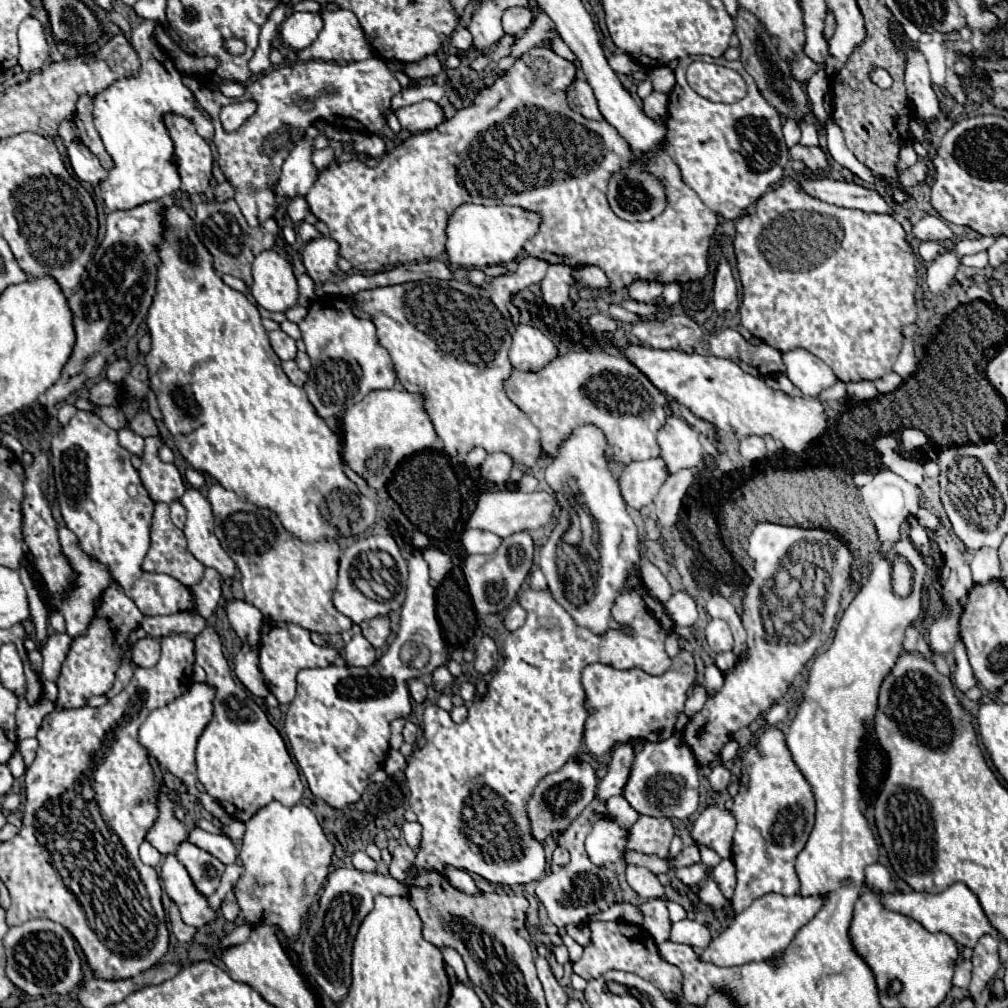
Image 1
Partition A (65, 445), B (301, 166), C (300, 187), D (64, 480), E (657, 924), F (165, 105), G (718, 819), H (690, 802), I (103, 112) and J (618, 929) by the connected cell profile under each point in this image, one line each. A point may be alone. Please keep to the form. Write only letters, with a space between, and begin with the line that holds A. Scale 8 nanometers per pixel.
A D
B C
E
F I
G
H
J

